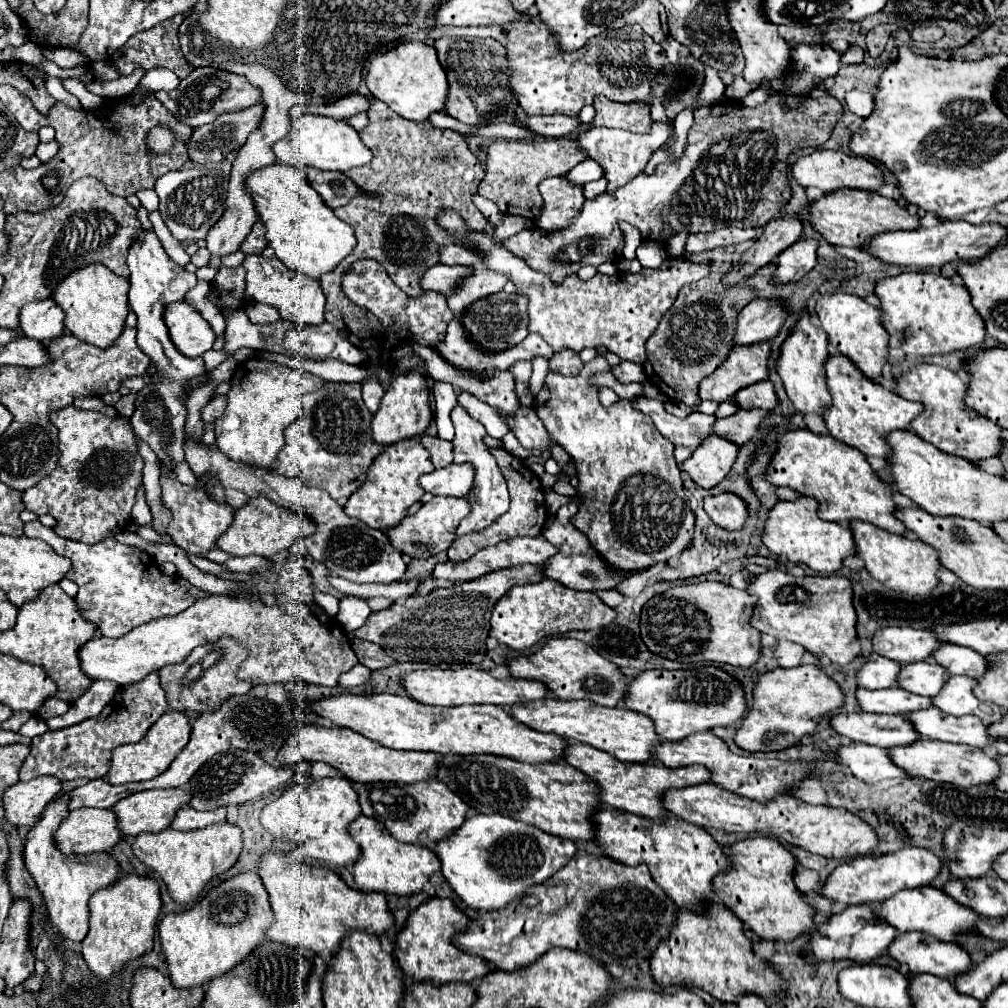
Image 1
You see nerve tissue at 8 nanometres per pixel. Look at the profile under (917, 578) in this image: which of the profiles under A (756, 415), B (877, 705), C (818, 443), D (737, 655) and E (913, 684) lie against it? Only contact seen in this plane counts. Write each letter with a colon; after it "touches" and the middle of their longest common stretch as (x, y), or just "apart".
A: apart
B: apart
C: touches (878, 527)
D: apart
E: apart

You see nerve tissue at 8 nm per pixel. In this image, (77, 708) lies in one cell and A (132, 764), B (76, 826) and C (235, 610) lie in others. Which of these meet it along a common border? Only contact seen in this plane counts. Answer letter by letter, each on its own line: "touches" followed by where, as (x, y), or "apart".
A: apart
B: apart
C: touches (108, 680)

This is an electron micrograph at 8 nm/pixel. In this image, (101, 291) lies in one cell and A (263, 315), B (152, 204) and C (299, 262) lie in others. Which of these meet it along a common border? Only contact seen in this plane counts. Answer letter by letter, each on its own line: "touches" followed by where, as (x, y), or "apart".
A: apart
B: apart
C: apart

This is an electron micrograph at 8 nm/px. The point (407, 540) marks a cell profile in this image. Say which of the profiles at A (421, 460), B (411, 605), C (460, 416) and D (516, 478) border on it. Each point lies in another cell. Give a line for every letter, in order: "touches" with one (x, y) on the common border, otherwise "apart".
A: touches (396, 524)
B: apart
C: touches (464, 516)
D: touches (449, 545)

